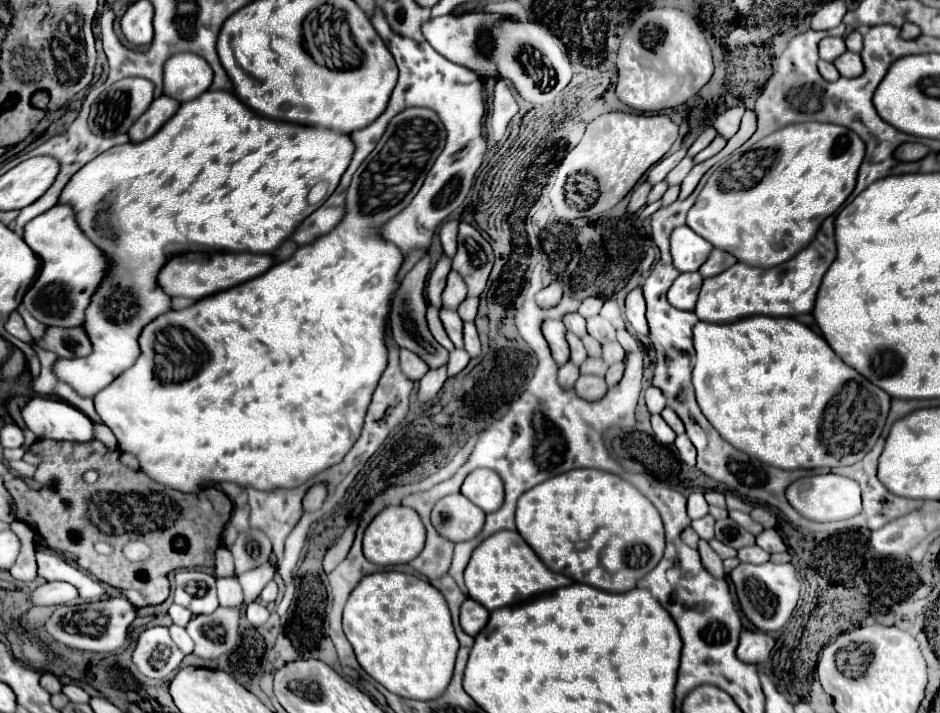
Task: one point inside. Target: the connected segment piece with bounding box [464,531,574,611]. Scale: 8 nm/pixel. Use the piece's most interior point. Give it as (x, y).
(504, 570)

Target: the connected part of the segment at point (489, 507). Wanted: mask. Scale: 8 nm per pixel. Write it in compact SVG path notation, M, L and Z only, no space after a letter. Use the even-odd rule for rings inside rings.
M478 469L466 477L462 495L476 503L484 513L494 513L504 503L504 483L496 471Z

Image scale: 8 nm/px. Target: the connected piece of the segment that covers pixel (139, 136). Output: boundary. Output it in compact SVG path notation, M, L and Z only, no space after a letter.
M166 95L154 99L154 103L148 107L148 111L134 123L134 127L130 127L130 131L128 131L130 141L140 143L144 139L150 139L178 111L178 107L180 107L180 103Z

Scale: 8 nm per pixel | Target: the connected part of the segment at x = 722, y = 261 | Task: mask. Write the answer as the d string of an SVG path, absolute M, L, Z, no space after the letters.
M714 249L714 251L710 253L710 257L706 259L706 263L698 269L698 273L700 273L702 277L714 277L714 275L726 271L728 267L732 267L734 263L736 263L734 255L722 251L722 249Z

